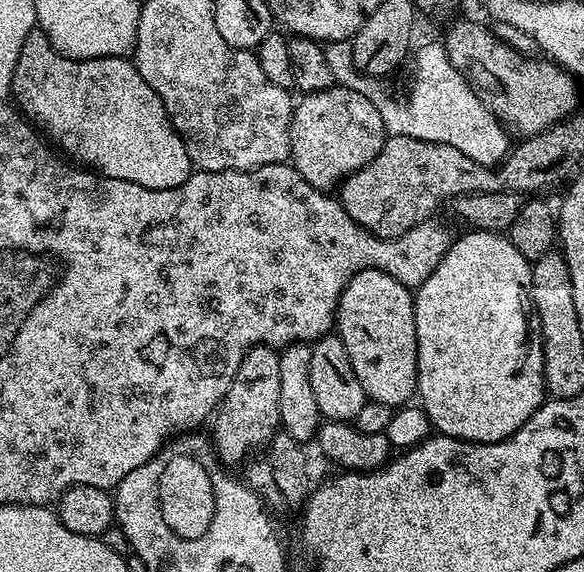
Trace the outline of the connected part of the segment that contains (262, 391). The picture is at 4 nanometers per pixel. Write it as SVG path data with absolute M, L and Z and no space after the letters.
M259 344L245 355L243 362L239 362L239 370L235 370L233 381L212 417L211 443L217 459L226 466L240 465L256 444L265 446L269 443L279 431L280 422L279 352L268 344Z

